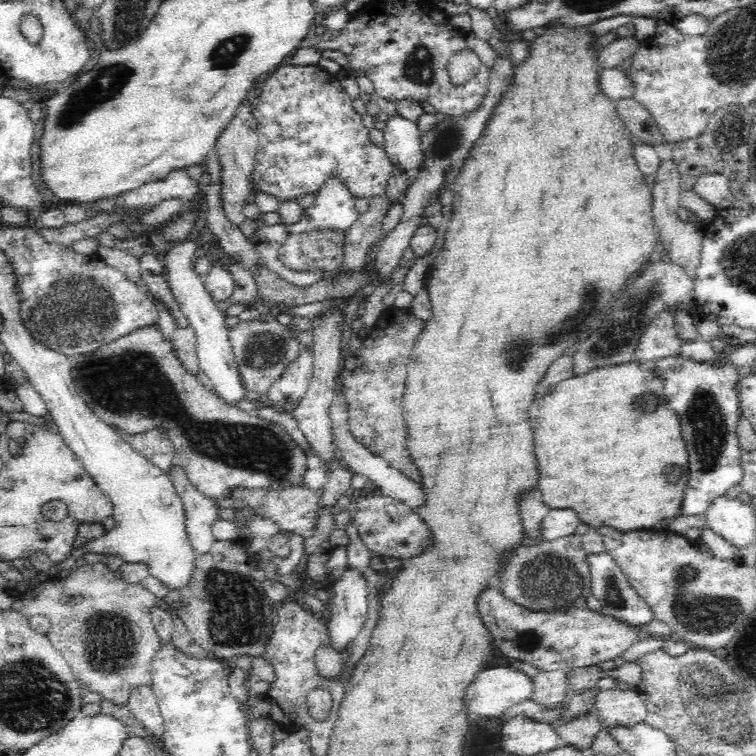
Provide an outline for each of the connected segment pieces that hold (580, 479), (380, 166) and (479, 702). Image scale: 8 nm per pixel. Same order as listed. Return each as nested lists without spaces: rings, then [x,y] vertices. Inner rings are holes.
[[[635,360],[620,366],[606,366],[600,370],[594,370],[586,376],[578,376],[578,378],[568,378],[560,384],[556,384],[554,392],[544,396],[538,408],[538,416],[532,422],[532,432],[534,432],[534,452],[536,452],[536,462],[538,462],[538,490],[542,492],[542,500],[546,506],[551,509],[570,508],[578,514],[578,518],[584,524],[590,526],[612,526],[614,530],[620,530],[622,533],[634,530],[652,530],[658,522],[663,522],[666,518],[678,518],[682,514],[682,502],[684,500],[685,488],[688,484],[689,457],[682,439],[682,429],[680,429],[680,421],[678,416],[674,415],[668,407],[666,407],[666,398],[662,391],[661,380],[655,378],[655,374],[651,372],[648,366],[639,364]],[[678,472],[678,480],[674,482],[672,476],[676,476]]]
[[[286,60],[276,67],[272,71],[272,74],[264,80],[260,96],[257,99],[258,103],[255,104],[252,113],[254,113],[254,118],[258,123],[258,148],[255,156],[256,162],[253,172],[253,184],[258,192],[276,196],[282,201],[295,200],[298,196],[315,196],[316,192],[322,188],[325,180],[330,177],[338,177],[342,179],[344,184],[350,189],[351,195],[355,198],[360,197],[369,200],[370,198],[374,198],[374,196],[384,194],[384,191],[387,190],[387,184],[390,175],[392,174],[392,169],[395,167],[394,163],[384,147],[381,148],[380,146],[375,146],[370,142],[370,129],[364,126],[364,122],[362,122],[362,114],[359,114],[354,109],[354,106],[352,105],[353,98],[344,91],[342,83],[340,83],[340,79],[336,77],[335,73],[331,73],[321,66],[314,64],[306,64],[306,66],[298,64],[298,66],[295,66]]]
[[[498,665],[476,674],[466,688],[464,706],[476,717],[500,718],[505,710],[528,699],[532,689],[526,674]]]

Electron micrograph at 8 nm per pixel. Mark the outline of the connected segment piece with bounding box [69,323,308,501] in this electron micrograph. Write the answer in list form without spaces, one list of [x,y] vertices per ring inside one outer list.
[[[158,323],[140,325],[92,352],[72,355],[69,359],[75,387],[92,413],[105,424],[116,426],[132,436],[150,430],[162,431],[175,450],[172,463],[182,466],[190,483],[207,498],[218,501],[240,488],[281,489],[294,483],[302,484],[301,476],[308,469],[307,456],[285,432],[283,425],[228,405],[212,388],[202,386],[198,374],[188,371],[178,357],[174,341],[164,338]]]

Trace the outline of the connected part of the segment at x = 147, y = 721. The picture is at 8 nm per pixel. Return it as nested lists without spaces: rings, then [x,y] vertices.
[[[141,684],[131,688],[129,699],[124,705],[128,706],[136,720],[150,730],[152,736],[162,738],[163,716],[151,685]]]

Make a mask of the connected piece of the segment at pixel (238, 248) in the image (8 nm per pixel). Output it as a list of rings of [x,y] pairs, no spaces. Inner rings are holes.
[[[216,148],[210,150],[202,159],[201,166],[208,172],[208,186],[206,191],[207,230],[217,237],[218,244],[225,255],[236,257],[246,269],[251,270],[261,263],[255,248],[250,244],[248,238],[244,237],[239,226],[234,225],[224,209],[222,197],[222,163],[216,153]]]

